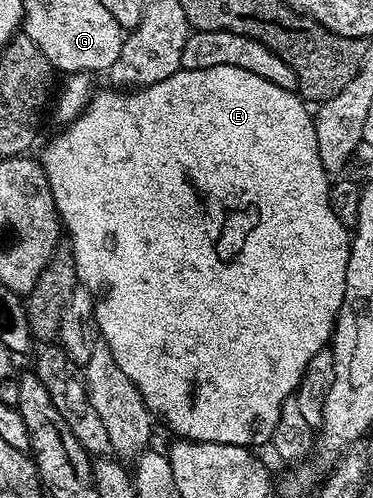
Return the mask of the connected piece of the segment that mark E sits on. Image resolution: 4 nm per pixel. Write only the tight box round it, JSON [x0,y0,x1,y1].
[39,67,351,447]

